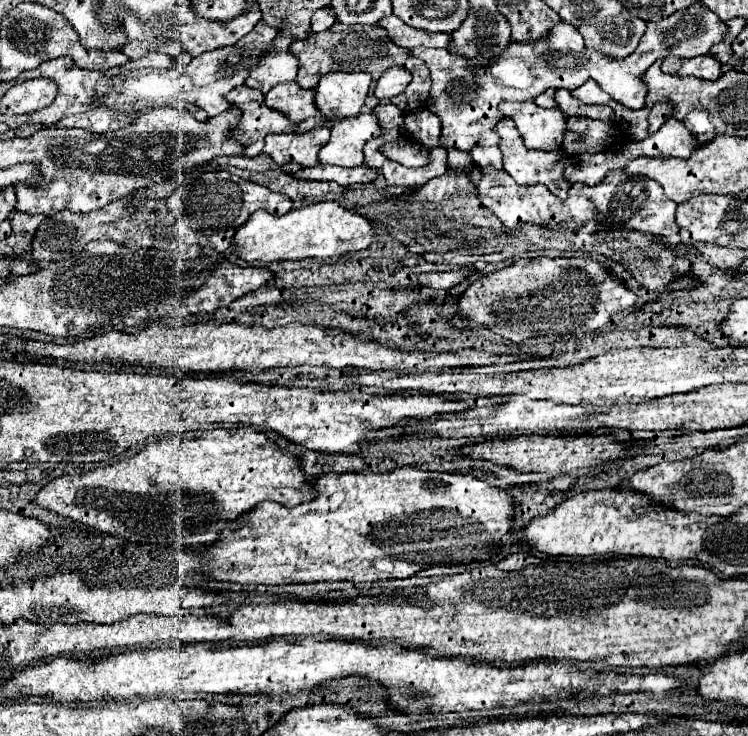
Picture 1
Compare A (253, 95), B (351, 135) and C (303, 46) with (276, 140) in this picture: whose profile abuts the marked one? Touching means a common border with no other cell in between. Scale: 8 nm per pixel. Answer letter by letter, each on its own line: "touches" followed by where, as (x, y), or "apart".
A: touches (291, 130)
B: touches (323, 146)
C: apart

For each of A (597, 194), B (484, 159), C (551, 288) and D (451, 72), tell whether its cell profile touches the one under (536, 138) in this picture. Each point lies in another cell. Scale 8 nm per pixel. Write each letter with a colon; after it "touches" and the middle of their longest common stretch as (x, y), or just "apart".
A: apart
B: apart
C: apart
D: touches (511, 101)

